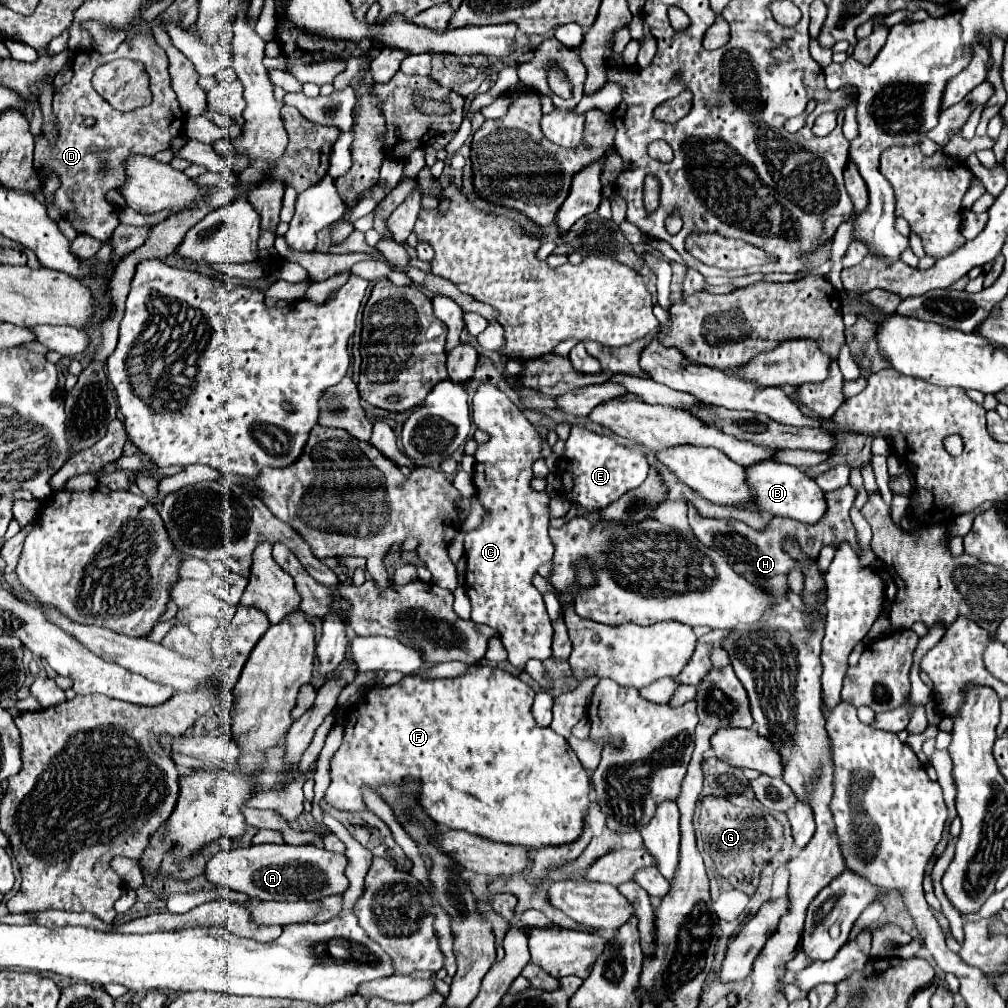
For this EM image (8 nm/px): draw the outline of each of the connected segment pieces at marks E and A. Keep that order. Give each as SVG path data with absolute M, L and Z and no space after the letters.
M574 425L570 431L570 437L566 441L566 453L560 457L558 471L560 471L560 477L564 481L564 497L568 501L578 503L578 505L588 507L588 509L600 509L600 507L606 507L608 503L614 503L628 489L634 489L636 485L640 485L648 475L648 463L646 463L646 457L642 451L626 449L610 437L598 437L596 433Z
M252 845L248 849L226 849L214 855L206 865L208 881L216 885L224 885L228 889L246 893L254 899L308 899L320 901L324 897L344 893L350 885L346 877L348 859L346 855L326 851L324 847L316 845Z

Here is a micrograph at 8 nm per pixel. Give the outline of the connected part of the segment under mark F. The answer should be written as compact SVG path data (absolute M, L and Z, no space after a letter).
M478 665L470 671L466 671L466 675L460 675L456 679L422 679L418 675L406 675L400 683L390 685L390 687L386 687L382 681L376 679L372 685L368 685L364 689L364 693L358 697L358 701L354 705L350 705L350 709L348 709L342 745L330 759L330 787L326 789L324 799L340 811L362 813L362 811L366 811L366 803L364 803L364 795L362 795L364 789L370 789L376 795L380 795L378 789L382 785L400 787L408 781L418 781L420 791L416 795L416 801L422 805L424 811L428 811L428 817L432 817L432 821L436 821L436 825L444 825L448 829L464 829L464 831L476 833L480 837L492 837L492 841L504 841L508 845L522 845L522 847L534 847L534 849L538 849L542 845L570 843L570 841L578 839L578 835L582 833L584 811L590 805L590 799L588 799L588 793L590 793L588 777L590 775L584 771L576 753L570 749L570 745L564 737L554 733L550 727L536 725L536 721L530 713L534 695L536 695L536 691L530 685L526 685L524 681L520 681L518 677L510 675L508 671L502 671L496 667L486 667L486 665Z

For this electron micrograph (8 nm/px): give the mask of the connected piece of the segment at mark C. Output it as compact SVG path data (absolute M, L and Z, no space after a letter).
M480 385L474 401L472 401L472 417L478 429L488 433L488 441L480 443L474 459L474 487L478 491L480 503L486 507L484 521L478 529L466 533L464 539L464 553L466 553L466 593L472 603L472 621L490 625L498 629L502 637L502 645L508 651L508 661L514 667L524 669L524 663L528 659L540 659L546 661L550 657L550 645L552 645L552 623L546 613L546 605L542 599L542 593L532 585L534 575L538 573L538 567L548 563L554 553L552 539L548 537L548 493L538 493L532 489L532 465L542 457L542 443L544 439L536 431L536 427L524 417L524 413L498 389L492 385Z

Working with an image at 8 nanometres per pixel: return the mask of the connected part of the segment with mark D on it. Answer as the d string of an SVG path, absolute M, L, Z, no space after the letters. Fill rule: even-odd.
M136 35L134 39L124 41L114 53L100 55L96 51L84 51L72 55L74 79L56 89L52 101L52 117L58 127L58 137L54 143L40 133L36 139L34 169L40 177L40 189L32 193L36 201L44 207L46 201L46 177L44 171L54 173L60 179L60 187L52 193L52 207L60 211L62 217L72 217L72 227L78 233L90 235L98 241L106 241L116 225L120 225L118 209L106 201L106 193L116 189L124 181L124 157L136 155L154 155L168 149L168 141L182 133L184 113L174 95L170 75L168 75L168 57L166 51L156 45L152 35ZM118 57L130 57L144 63L146 73L152 77L152 103L130 113L116 111L106 99L102 99L92 87L92 73L98 65L104 65ZM92 117L94 125L84 125L84 119Z

